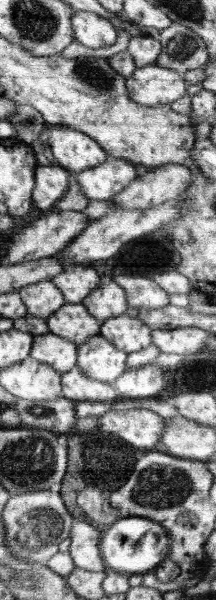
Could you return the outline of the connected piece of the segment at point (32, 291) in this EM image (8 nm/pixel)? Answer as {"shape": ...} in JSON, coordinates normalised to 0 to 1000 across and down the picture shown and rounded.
{"shape":[[[236,467],[134,473],[102,478],[88,488],[130,523],[199,532],[310,505],[287,485]]]}

